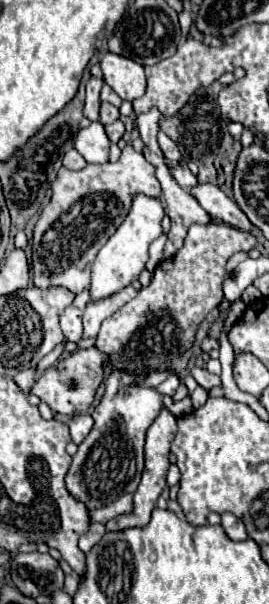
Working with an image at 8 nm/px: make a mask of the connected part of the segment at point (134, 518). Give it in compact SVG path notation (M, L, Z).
M162 407L158 417L154 419L154 423L150 425L148 433L146 433L146 467L144 467L144 473L142 473L142 481L134 493L134 509L126 515L118 515L114 519L110 519L106 523L106 529L108 531L120 531L120 529L126 529L126 527L142 527L150 521L150 513L156 505L156 499L160 497L162 489L166 487L166 473L168 473L168 453L170 453L170 443L174 441L174 435L176 435L176 417L166 409Z

